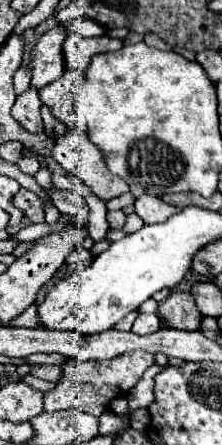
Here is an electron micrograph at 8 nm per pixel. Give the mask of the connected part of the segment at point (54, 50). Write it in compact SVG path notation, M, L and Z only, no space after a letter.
M62 24L48 30L32 50L32 86L42 88L64 74L64 38L66 28Z

